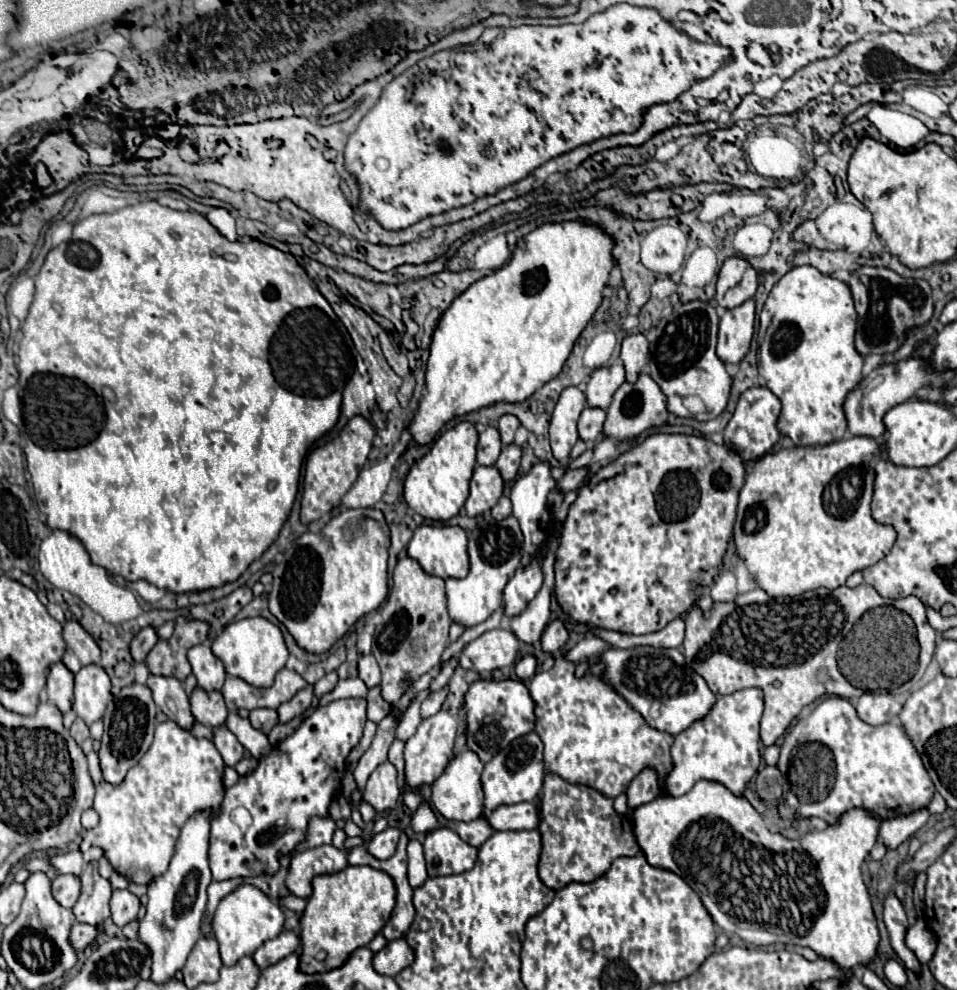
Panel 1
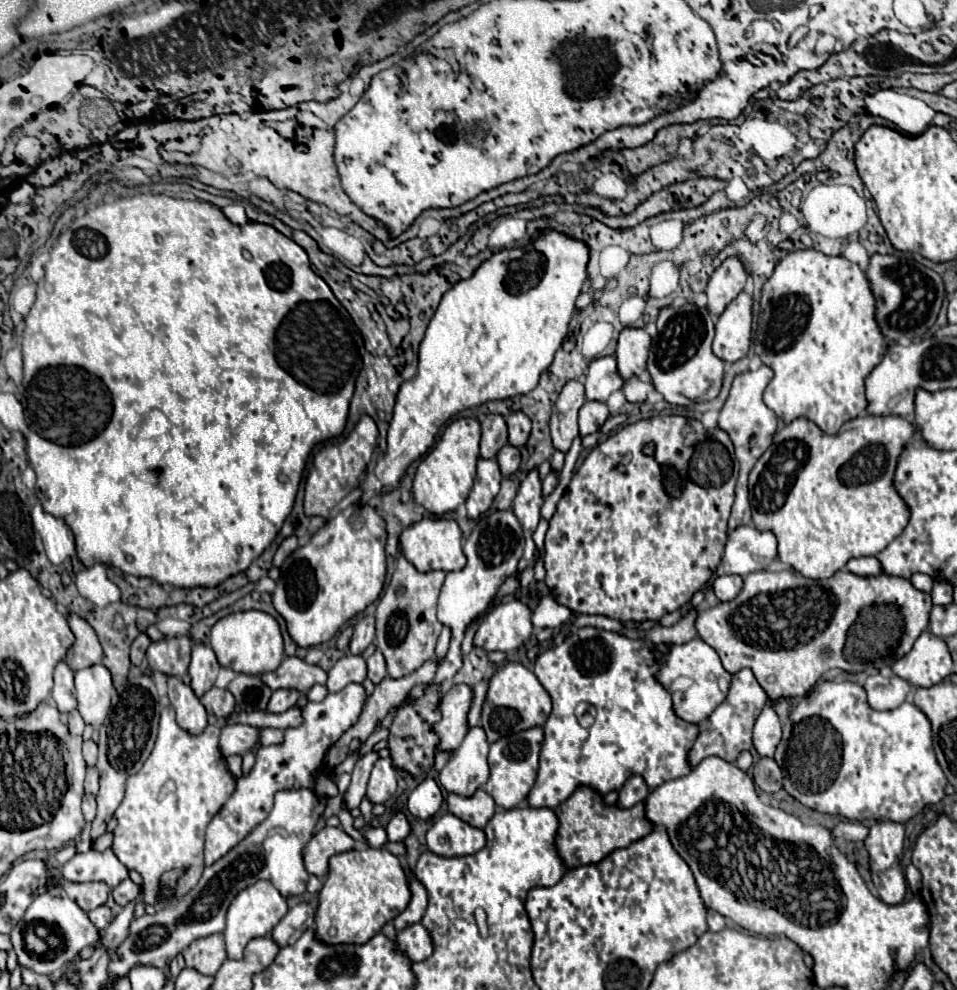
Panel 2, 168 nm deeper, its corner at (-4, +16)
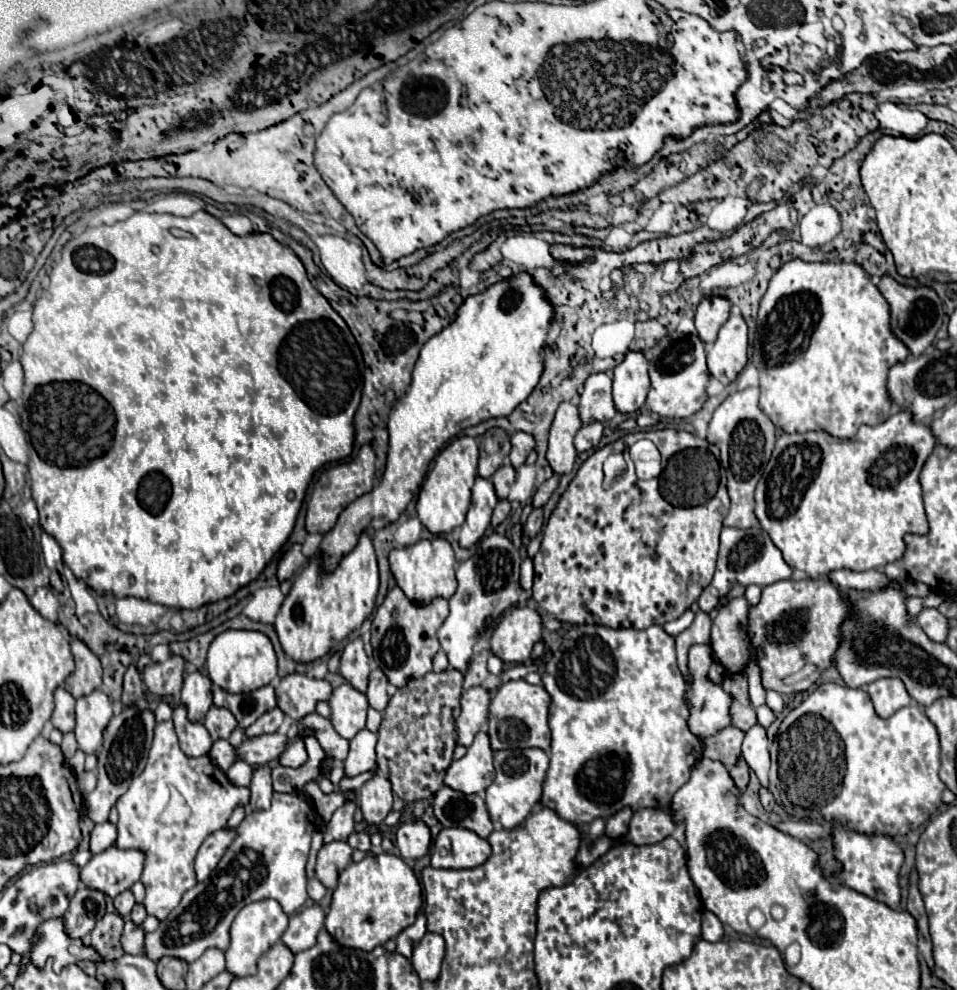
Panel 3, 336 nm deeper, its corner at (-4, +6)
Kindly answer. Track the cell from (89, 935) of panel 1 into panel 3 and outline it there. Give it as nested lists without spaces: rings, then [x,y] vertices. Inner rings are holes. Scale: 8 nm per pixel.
[[[105,914],[91,932],[93,948],[107,960],[119,958],[123,948],[119,944],[119,936],[123,930],[123,918],[119,914]]]

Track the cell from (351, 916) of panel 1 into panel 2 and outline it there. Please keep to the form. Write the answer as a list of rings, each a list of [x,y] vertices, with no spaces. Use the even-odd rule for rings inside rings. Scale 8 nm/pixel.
[[[355,848],[335,854],[329,860],[329,876],[319,892],[317,938],[327,944],[365,944],[387,922],[395,920],[409,904],[411,890],[405,870],[397,856],[387,848]],[[329,928],[337,928],[337,936],[329,936]]]

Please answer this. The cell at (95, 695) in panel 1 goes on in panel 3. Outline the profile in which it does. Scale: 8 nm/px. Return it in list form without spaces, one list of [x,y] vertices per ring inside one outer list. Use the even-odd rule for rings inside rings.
[[[93,690],[91,694],[77,698],[75,714],[77,714],[75,736],[77,736],[79,748],[85,754],[97,752],[103,742],[103,728],[113,716],[111,700],[107,698],[105,692]]]

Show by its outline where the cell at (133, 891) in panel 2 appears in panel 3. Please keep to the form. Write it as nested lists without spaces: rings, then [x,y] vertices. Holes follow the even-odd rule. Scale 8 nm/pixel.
[[[125,890],[125,892],[121,892],[121,894],[115,898],[115,908],[117,908],[117,912],[119,912],[123,918],[127,918],[127,916],[131,914],[133,906],[135,906],[135,898],[133,898],[131,890]]]

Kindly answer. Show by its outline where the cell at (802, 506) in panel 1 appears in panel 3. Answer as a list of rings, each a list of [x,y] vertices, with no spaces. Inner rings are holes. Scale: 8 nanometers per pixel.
[[[901,410],[893,416],[889,416],[885,422],[877,424],[877,426],[863,426],[859,430],[859,440],[837,440],[825,432],[805,432],[805,434],[781,434],[777,438],[777,444],[775,444],[775,450],[773,450],[773,456],[771,460],[767,462],[765,470],[763,470],[763,476],[757,484],[757,490],[755,490],[755,516],[761,524],[761,528],[769,534],[769,538],[773,540],[773,544],[783,552],[783,558],[785,562],[791,566],[791,568],[797,568],[797,570],[803,570],[809,578],[817,578],[817,576],[825,576],[829,572],[835,572],[835,570],[841,570],[841,568],[849,568],[849,570],[871,570],[871,568],[881,568],[897,558],[901,558],[901,554],[905,552],[905,542],[903,542],[903,536],[907,532],[911,534],[927,534],[929,532],[929,526],[927,526],[927,516],[925,516],[925,510],[923,510],[923,498],[921,498],[921,486],[919,486],[919,472],[921,472],[921,466],[925,462],[925,458],[931,454],[935,446],[935,438],[929,430],[929,426],[921,426],[921,424],[915,424],[911,420],[911,414]]]

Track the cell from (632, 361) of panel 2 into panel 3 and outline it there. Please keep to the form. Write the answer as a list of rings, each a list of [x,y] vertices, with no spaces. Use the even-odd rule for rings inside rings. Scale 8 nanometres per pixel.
[[[627,352],[623,362],[613,370],[613,400],[617,412],[635,412],[645,404],[649,390],[649,374],[647,374],[647,358],[643,352]]]

